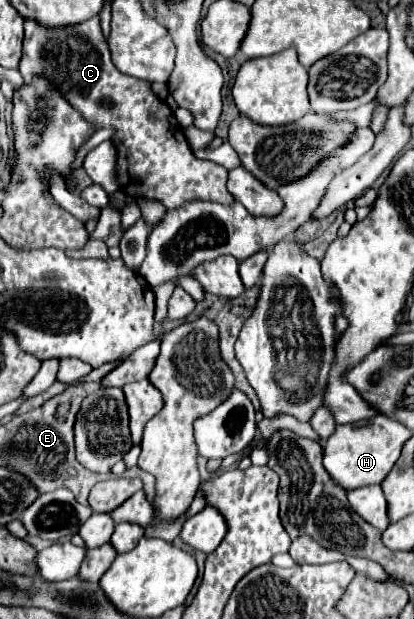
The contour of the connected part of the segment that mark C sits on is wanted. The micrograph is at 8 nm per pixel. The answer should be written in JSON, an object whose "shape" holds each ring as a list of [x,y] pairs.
{"shape":[[[99,17],[83,25],[73,25],[71,29],[39,29],[35,23],[25,21],[19,73],[25,81],[47,77],[87,121],[99,129],[117,129],[113,137],[117,147],[117,177],[121,191],[127,195],[157,199],[167,209],[175,209],[193,197],[223,203],[233,201],[225,187],[227,169],[213,161],[197,159],[169,105],[151,91],[147,81],[123,75],[113,65]]]}

